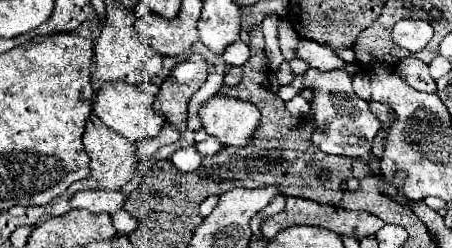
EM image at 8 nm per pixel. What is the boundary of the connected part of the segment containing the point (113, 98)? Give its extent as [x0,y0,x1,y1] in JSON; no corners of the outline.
[94,82,164,142]

